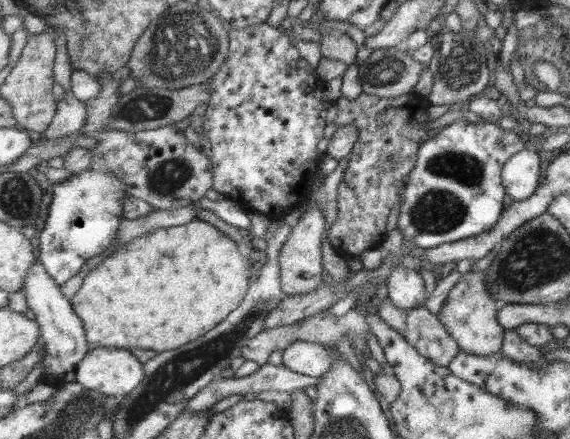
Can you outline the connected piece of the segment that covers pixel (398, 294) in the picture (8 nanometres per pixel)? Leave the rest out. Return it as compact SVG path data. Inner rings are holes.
M395 265L386 284L389 298L402 311L410 311L424 305L429 296L421 274L405 265Z

